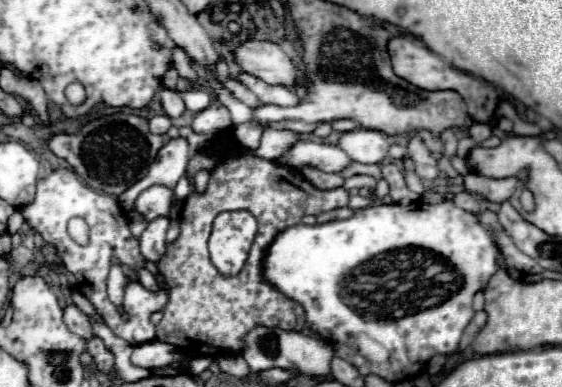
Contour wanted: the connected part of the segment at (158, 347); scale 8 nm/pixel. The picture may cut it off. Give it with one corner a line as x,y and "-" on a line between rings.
151,340
151,342
145,342
145,344
133,348
131,362
135,366
141,366
141,368
147,368
147,370
155,370
155,368
171,366
173,362
181,362
181,358
187,358
187,356
185,354
177,354
177,350
173,350
173,346
169,346
165,342

